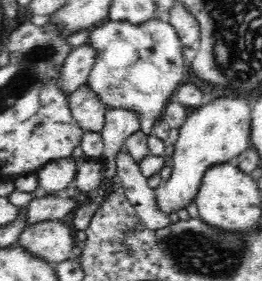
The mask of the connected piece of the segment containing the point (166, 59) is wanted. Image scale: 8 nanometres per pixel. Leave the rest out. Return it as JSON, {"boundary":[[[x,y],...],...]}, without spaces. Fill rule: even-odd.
{"boundary":[[[156,17],[147,19],[140,23],[130,22],[128,20],[114,20],[101,29],[93,32],[88,45],[98,49],[99,55],[96,66],[92,69],[89,81],[86,84],[92,86],[102,102],[111,107],[125,107],[133,109],[139,113],[142,118],[141,130],[150,135],[152,126],[161,119],[164,107],[168,106],[168,99],[177,91],[184,81],[188,68],[185,66],[183,57],[183,46],[180,44],[178,33],[169,23],[159,20]]]}

